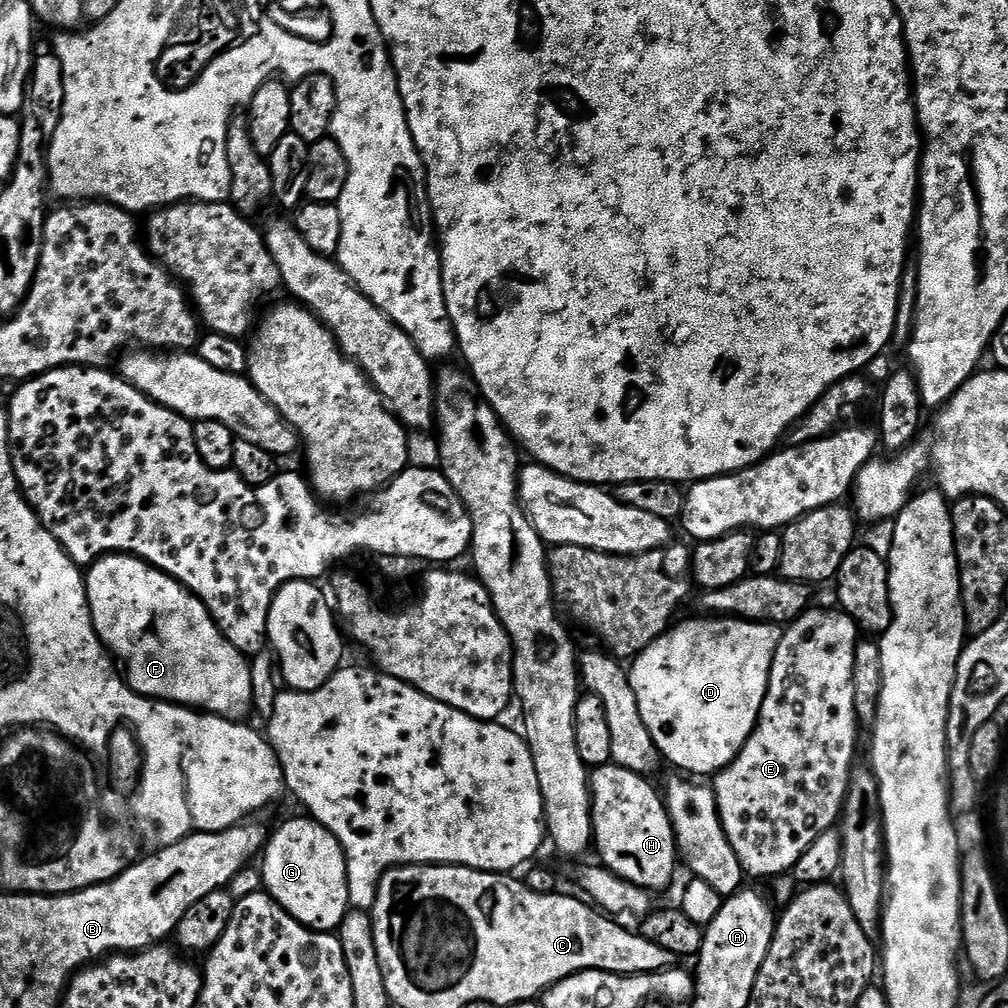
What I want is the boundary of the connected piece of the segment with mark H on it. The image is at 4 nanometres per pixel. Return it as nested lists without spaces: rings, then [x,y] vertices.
[[[606,763],[600,768],[591,769],[590,772],[590,787],[592,790],[592,831],[594,833],[594,848],[595,851],[600,851],[599,859],[602,861],[603,867],[608,868],[614,874],[618,874],[626,882],[630,882],[639,888],[647,888],[649,892],[659,893],[659,888],[664,888],[676,876],[676,860],[678,861],[678,853],[676,851],[676,835],[672,829],[672,823],[668,817],[668,809],[664,803],[664,797],[659,791],[652,789],[651,779],[645,778],[639,772],[631,772],[622,766],[614,763]]]

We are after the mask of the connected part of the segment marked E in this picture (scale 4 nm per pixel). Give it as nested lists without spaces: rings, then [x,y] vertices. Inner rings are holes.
[[[809,610],[803,612],[796,621],[783,629],[780,645],[774,654],[774,662],[768,679],[766,698],[762,702],[760,717],[756,723],[756,729],[750,734],[746,746],[722,771],[716,773],[711,781],[712,793],[716,796],[716,805],[720,811],[720,824],[724,827],[724,837],[730,842],[734,854],[738,854],[738,862],[744,867],[745,873],[752,876],[769,876],[775,878],[791,873],[796,867],[798,858],[806,854],[810,846],[824,832],[831,832],[837,827],[840,814],[844,811],[844,799],[848,793],[848,783],[852,781],[852,773],[856,760],[856,707],[854,706],[854,654],[856,645],[861,639],[862,632],[855,620],[851,620],[846,613],[839,610],[833,612],[815,612]]]

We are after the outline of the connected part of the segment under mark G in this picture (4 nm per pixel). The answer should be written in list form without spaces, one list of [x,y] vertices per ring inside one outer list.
[[[300,814],[297,820],[288,820],[277,832],[273,831],[264,845],[264,884],[269,896],[281,904],[299,924],[305,924],[313,932],[335,933],[350,911],[348,902],[348,867],[342,846],[330,830],[326,830],[307,815]]]

